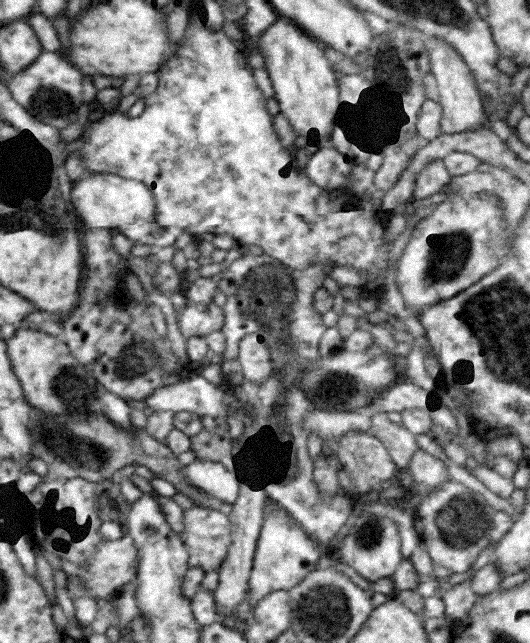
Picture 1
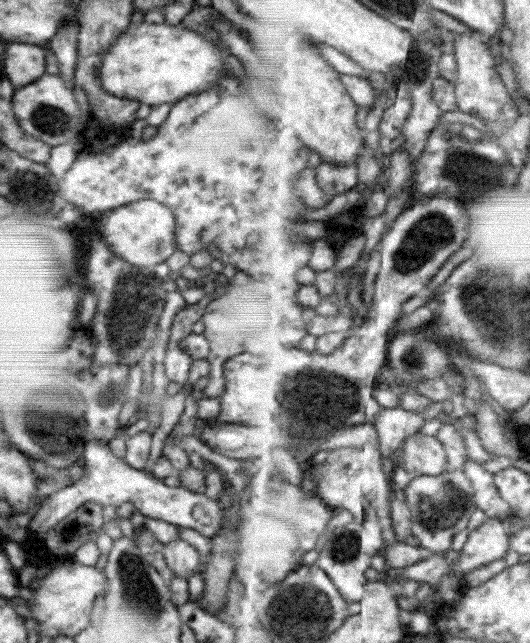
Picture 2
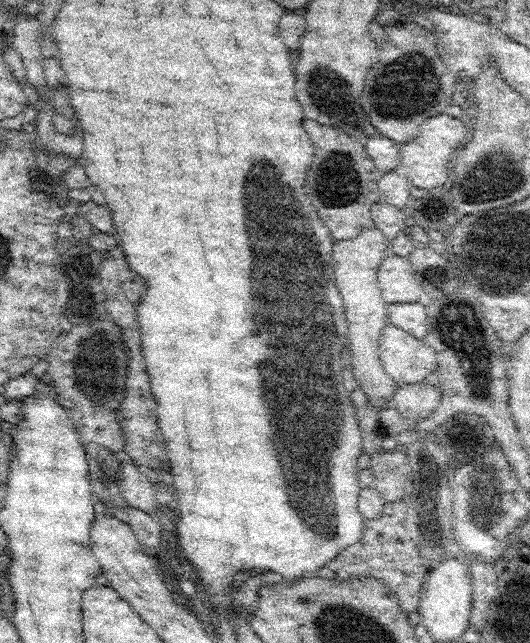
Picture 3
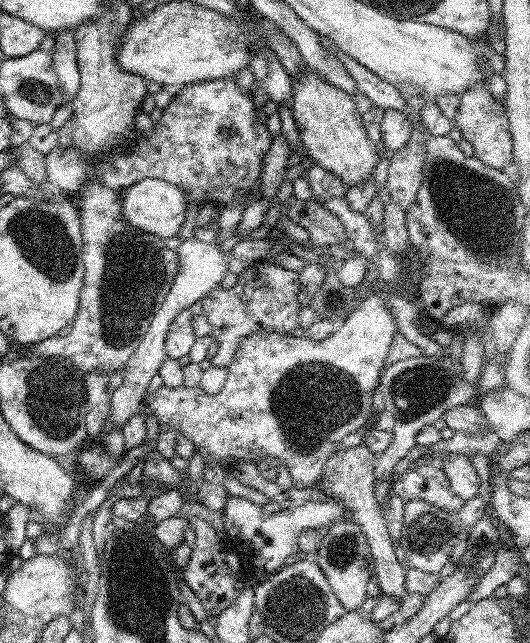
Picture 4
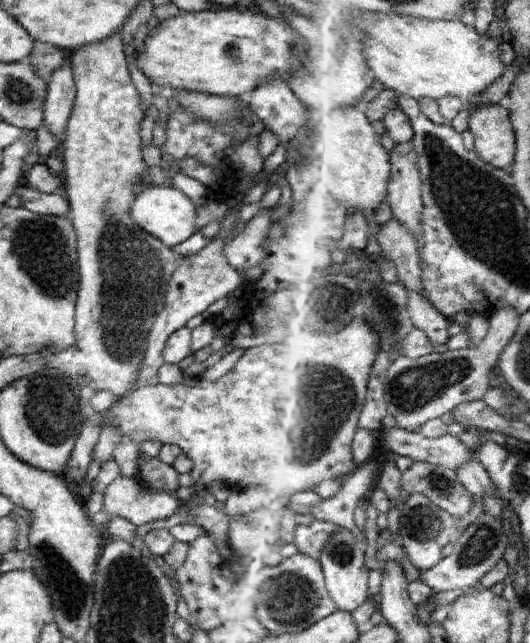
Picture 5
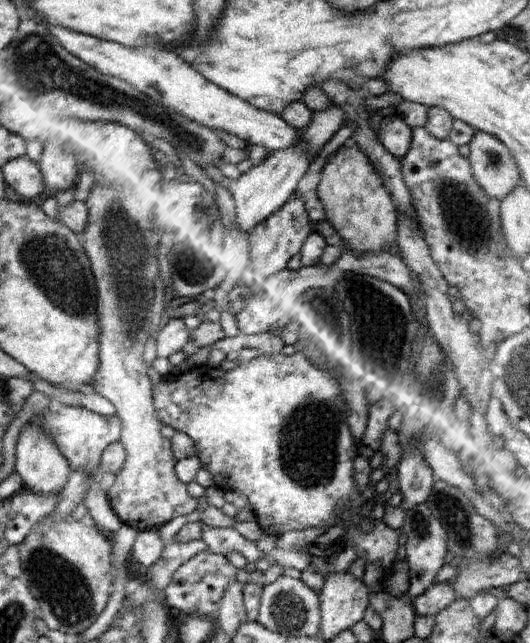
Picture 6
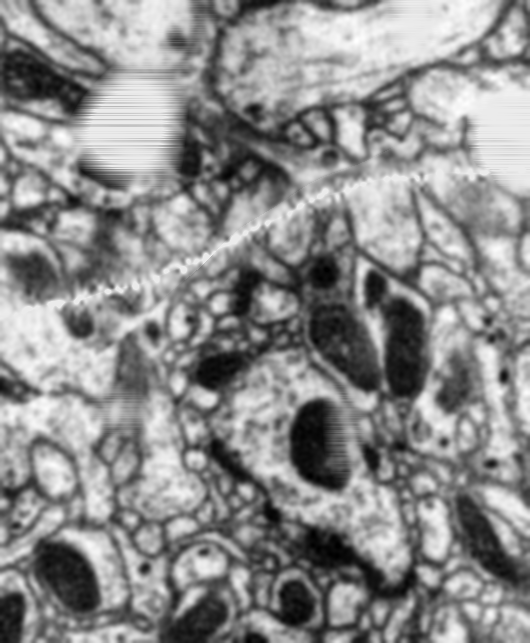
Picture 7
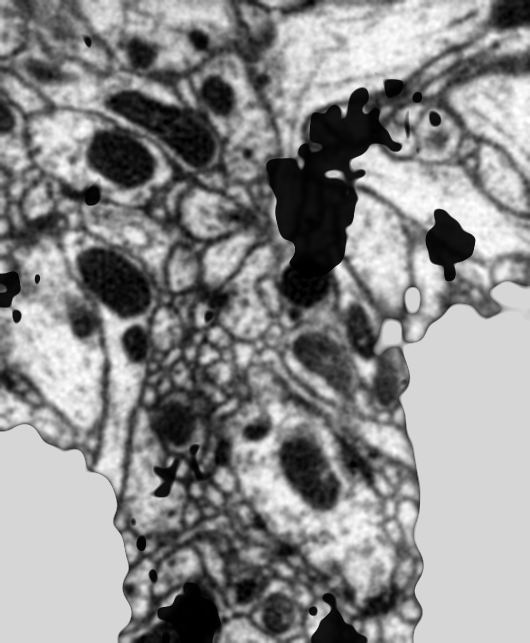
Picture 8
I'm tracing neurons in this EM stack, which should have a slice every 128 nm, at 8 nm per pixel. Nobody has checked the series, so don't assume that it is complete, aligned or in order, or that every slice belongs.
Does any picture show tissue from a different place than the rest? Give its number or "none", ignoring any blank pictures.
3

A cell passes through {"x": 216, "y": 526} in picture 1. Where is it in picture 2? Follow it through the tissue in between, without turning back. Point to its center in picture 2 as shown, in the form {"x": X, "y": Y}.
{"x": 183, "y": 560}

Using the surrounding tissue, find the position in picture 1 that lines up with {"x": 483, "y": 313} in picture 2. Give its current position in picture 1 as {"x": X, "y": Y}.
{"x": 496, "y": 335}

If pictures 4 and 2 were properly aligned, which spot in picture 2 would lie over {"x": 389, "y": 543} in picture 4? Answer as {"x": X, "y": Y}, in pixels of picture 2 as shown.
{"x": 391, "y": 519}

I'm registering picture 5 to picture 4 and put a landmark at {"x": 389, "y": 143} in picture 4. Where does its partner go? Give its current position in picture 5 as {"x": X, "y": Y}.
{"x": 390, "y": 136}

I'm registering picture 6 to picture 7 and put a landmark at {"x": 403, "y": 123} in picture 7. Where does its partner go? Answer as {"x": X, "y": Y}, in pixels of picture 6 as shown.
{"x": 414, "y": 111}

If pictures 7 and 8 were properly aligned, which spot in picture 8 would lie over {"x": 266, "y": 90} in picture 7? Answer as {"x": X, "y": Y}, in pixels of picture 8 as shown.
{"x": 282, "y": 82}

